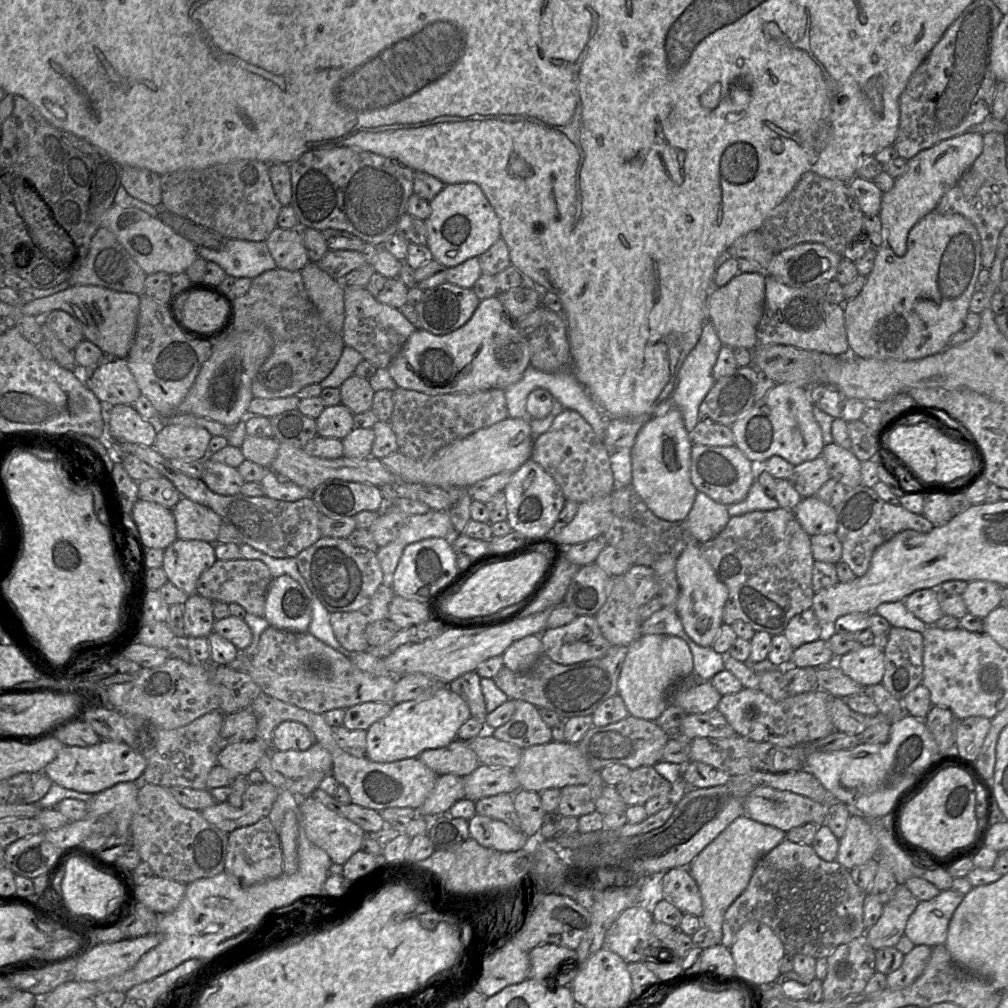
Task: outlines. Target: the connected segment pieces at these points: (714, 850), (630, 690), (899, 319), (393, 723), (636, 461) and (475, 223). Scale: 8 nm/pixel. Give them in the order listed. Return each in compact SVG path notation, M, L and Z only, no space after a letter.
M744 814L735 819L688 865L702 897L703 912L700 920L703 926L713 932L717 944L721 944L725 912L747 888L759 860L784 839L786 832Z
M665 634L642 635L628 648L617 682L617 693L630 715L655 722L669 705L672 687L694 674L693 667L690 648L683 639Z
M932 211L921 218L909 231L907 238L907 251L905 255L901 257L897 256L891 247L880 247L876 249L877 255L874 267L871 273L867 276L866 283L861 292L855 298L847 301L843 305L850 355L863 359L875 358L881 360L893 359L905 361L917 360L942 352L948 346L952 335L962 327L966 315L970 312L969 306L972 295L977 290L977 279L982 265L981 242L975 226L960 214L940 214Z
M448 685L424 697L393 704L391 711L366 731L366 757L378 763L418 758L425 750L445 747L457 739L459 728L470 717L467 703Z
M672 407L654 414L638 432L631 448L631 485L646 506L667 521L685 520L697 489L690 479L692 442L686 431L681 412Z
M476 183L445 185L429 203L431 213L425 220L427 246L433 259L447 268L455 267L469 258L479 257L501 237L499 218Z

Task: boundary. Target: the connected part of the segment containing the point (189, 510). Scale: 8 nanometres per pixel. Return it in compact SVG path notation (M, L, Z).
M182 497L172 508L172 513L176 522L177 539L216 543L223 521L212 509Z

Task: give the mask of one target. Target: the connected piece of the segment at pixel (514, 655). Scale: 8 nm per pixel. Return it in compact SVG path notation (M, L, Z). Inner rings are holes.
M529 635L512 643L503 653L503 665L509 670L522 673L529 670L544 654L540 635Z

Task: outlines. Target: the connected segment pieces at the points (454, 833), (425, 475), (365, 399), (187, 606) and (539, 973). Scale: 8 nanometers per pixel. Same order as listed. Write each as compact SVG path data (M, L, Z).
M448 812L440 817L424 817L429 819L427 836L436 850L446 850L461 845L470 838L469 821L453 818Z
M507 417L448 444L429 460L410 458L398 451L382 458L381 462L410 484L434 485L443 489L468 488L503 471L516 471L530 459L533 441L528 417Z
M352 375L339 387L341 404L354 415L368 411L372 407L375 391L365 378Z
M197 593L188 597L183 604L185 637L208 637L213 632L213 606L214 601Z
M554 944L539 945L529 952L530 975L529 978L540 982L556 981L561 969L566 967L563 960L571 957L572 949Z

